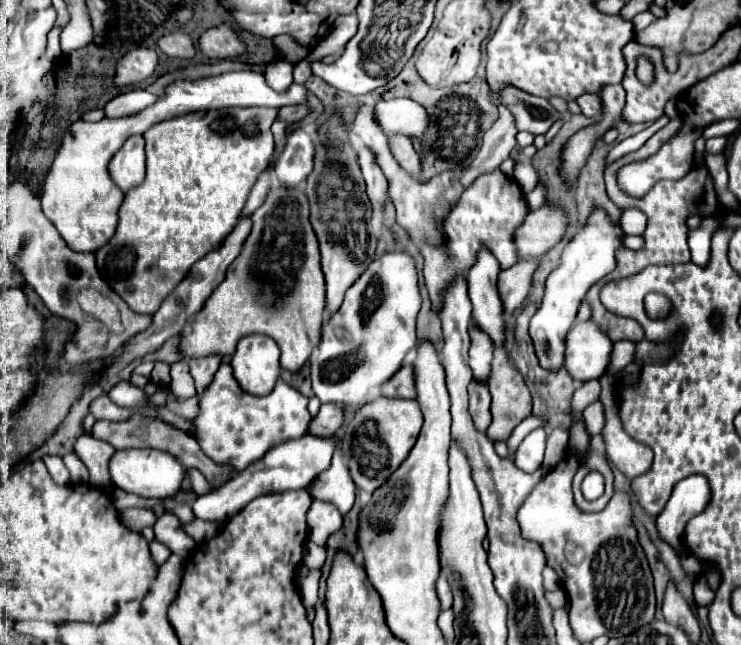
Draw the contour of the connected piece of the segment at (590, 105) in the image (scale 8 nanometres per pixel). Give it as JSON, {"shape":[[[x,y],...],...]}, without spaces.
{"shape":[[[582,94],[578,98],[578,104],[580,104],[584,116],[588,116],[588,118],[600,118],[602,116],[600,94]]]}

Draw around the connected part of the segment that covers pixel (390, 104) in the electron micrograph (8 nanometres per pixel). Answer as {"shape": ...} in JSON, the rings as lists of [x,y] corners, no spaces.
{"shape":[[[392,98],[378,102],[374,106],[374,120],[388,138],[406,136],[420,142],[424,140],[424,132],[430,124],[426,108],[410,98]]]}

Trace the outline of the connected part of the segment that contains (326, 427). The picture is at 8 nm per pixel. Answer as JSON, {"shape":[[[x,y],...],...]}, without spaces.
{"shape":[[[322,404],[316,420],[310,422],[310,432],[318,436],[330,436],[336,434],[346,422],[348,422],[348,412],[342,410],[342,406]]]}

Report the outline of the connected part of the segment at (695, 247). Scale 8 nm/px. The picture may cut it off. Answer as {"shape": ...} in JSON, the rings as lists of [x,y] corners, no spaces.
{"shape":[[[704,218],[700,230],[688,232],[687,243],[691,252],[691,261],[698,266],[706,266],[710,260],[710,240],[714,230],[720,226],[718,218]]]}

